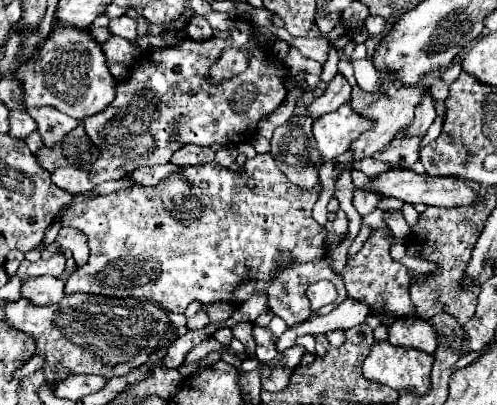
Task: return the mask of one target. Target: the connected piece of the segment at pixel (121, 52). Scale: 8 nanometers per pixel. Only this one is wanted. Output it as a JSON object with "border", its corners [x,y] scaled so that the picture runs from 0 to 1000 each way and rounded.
{"border":[[[221,89],[205,109],[205,123],[213,133],[217,158],[229,158],[229,153],[266,153],[270,148],[270,119],[266,119],[266,109],[258,99],[241,94],[241,89]]]}

